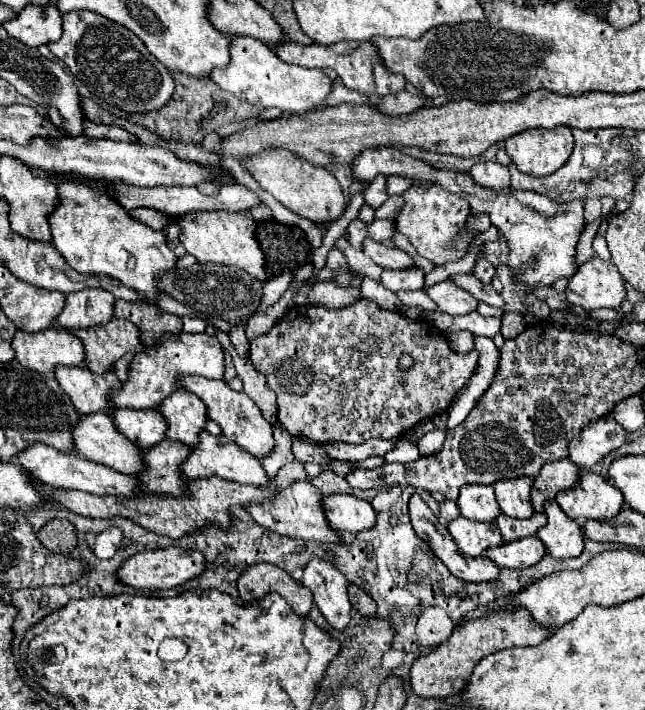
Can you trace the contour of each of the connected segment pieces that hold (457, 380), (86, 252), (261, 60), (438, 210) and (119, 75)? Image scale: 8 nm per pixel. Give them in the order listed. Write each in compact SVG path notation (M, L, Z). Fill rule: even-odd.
M360 299L344 309L328 309L328 307L292 307L284 319L274 325L266 335L250 339L250 361L252 365L264 373L268 387L276 393L276 405L278 405L278 421L282 423L282 427L294 435L294 437L308 437L316 443L334 443L334 441L344 441L344 443L364 443L370 437L376 439L396 439L402 437L404 433L412 431L418 423L422 423L424 419L430 419L438 413L444 413L450 403L454 401L456 393L468 383L468 379L472 377L472 373L476 371L478 365L478 353L470 351L470 353L456 353L448 347L446 337L430 323L430 321L410 321L406 319L402 313L396 311L386 311L380 309L376 303L368 301L368 299ZM402 353L410 353L414 357L414 367L410 371L400 371L398 369L398 359Z
M68 181L58 185L58 205L48 215L52 245L78 273L104 273L154 301L160 291L154 277L176 267L176 255L166 245L164 231L154 231L136 221L128 211L106 193L94 191L82 183Z
M240 35L230 37L230 63L224 69L212 69L210 79L242 101L258 107L278 107L286 113L306 113L320 107L332 89L332 81L322 69L304 69L300 65L284 63L262 41Z
M418 181L404 193L404 207L400 209L394 225L396 231L406 235L420 257L434 261L436 265L444 265L448 261L458 261L468 253L470 243L474 241L474 233L466 229L466 219L470 215L470 203L440 185L422 185Z
M70 11L62 15L64 33L48 49L64 61L72 75L80 79L100 101L128 113L152 111L164 107L174 93L174 81L168 69L146 49L146 45L126 27L94 13Z

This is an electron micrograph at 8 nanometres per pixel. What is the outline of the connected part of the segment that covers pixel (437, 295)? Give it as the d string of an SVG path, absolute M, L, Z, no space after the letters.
M450 279L440 281L440 283L432 285L432 287L428 287L426 293L436 301L440 311L450 313L450 315L472 313L472 311L476 311L476 305L480 303L468 291L456 287L454 281L450 281Z

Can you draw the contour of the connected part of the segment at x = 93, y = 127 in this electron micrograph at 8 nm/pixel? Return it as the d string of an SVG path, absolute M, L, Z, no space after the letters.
M92 121L84 123L84 133L88 137L96 137L96 139L110 139L112 137L108 125L98 125L98 123L92 123Z

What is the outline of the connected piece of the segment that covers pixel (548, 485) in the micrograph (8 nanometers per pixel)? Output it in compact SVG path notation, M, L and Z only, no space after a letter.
M568 459L546 463L532 483L532 491L530 491L532 509L536 513L544 513L544 501L554 499L558 491L564 491L576 485L578 473L580 473L580 467L572 465L572 461Z

